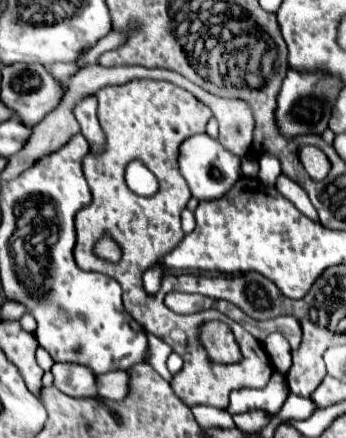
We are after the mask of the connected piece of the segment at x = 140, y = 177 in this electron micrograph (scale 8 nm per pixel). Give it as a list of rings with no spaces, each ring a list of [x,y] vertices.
[[[138,160],[129,163],[125,181],[128,187],[138,195],[154,195],[158,191],[158,179]]]

